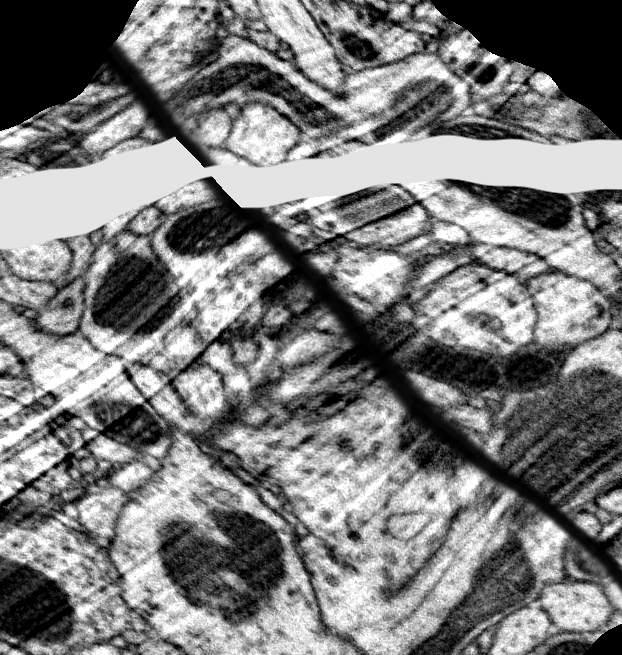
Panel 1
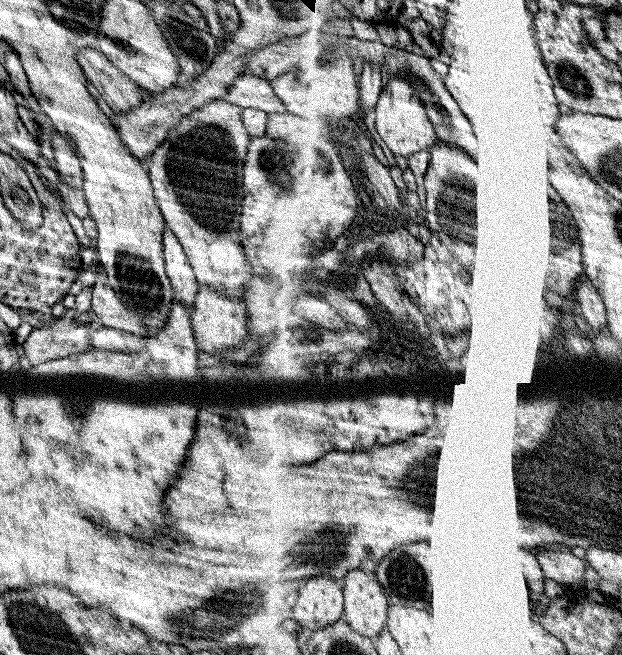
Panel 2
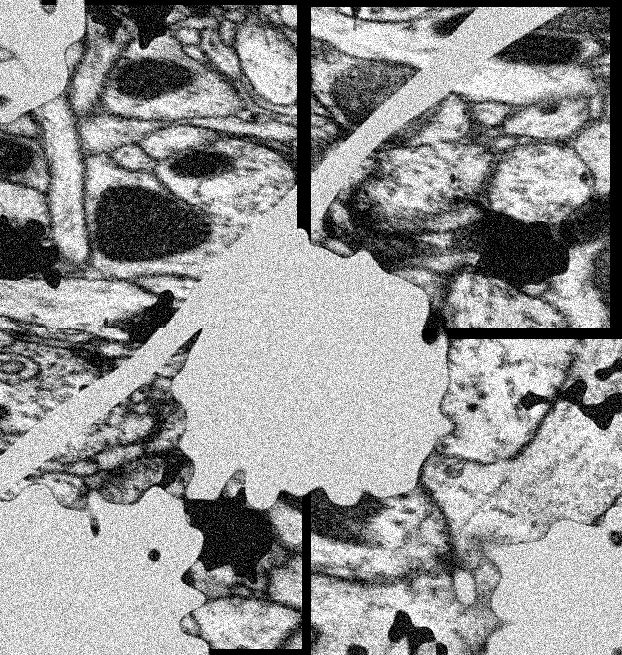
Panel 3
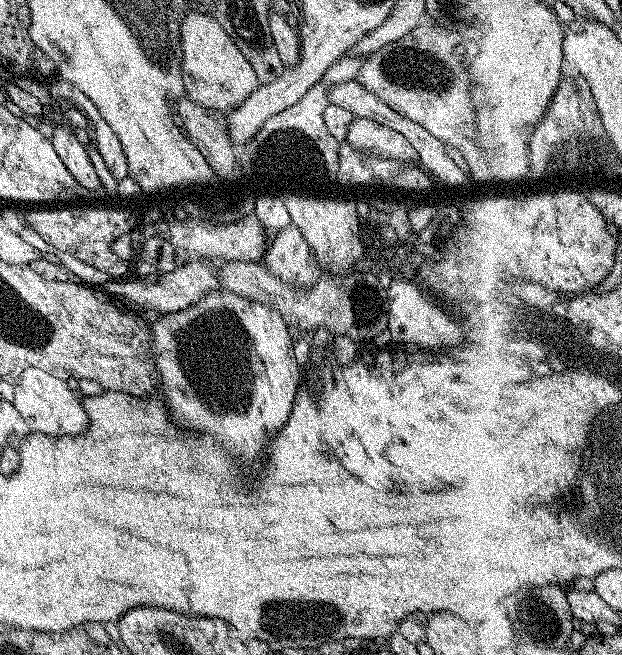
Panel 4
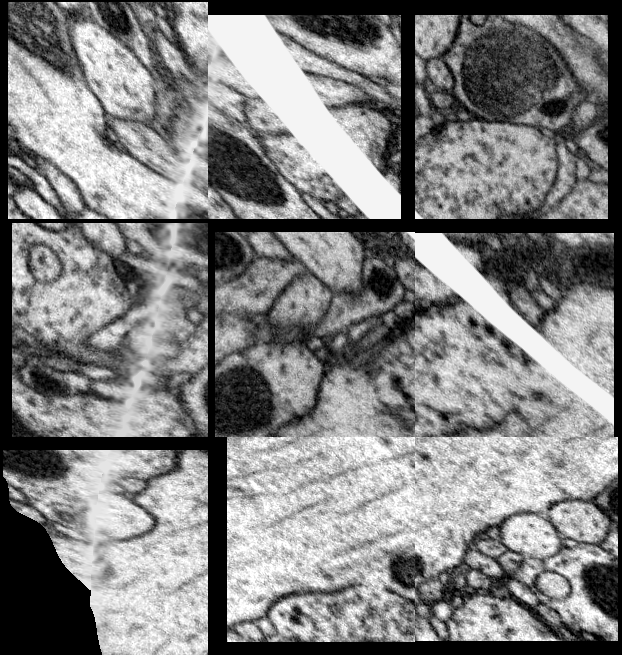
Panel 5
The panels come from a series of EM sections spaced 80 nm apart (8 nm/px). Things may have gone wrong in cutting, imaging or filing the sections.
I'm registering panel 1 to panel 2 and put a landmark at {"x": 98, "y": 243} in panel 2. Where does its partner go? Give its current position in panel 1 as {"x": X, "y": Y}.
{"x": 59, "y": 405}

